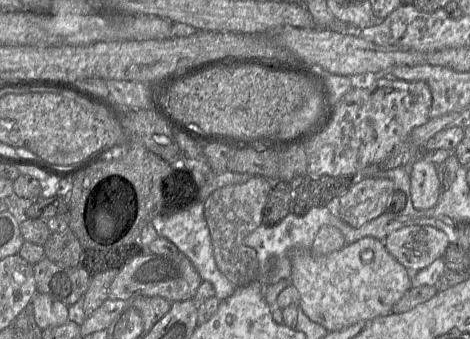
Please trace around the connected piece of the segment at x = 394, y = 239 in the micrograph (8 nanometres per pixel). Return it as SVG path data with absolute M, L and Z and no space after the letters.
M428 225L403 227L390 233L383 242L388 252L409 272L424 269L437 258L442 258L450 245L448 237L443 231Z

